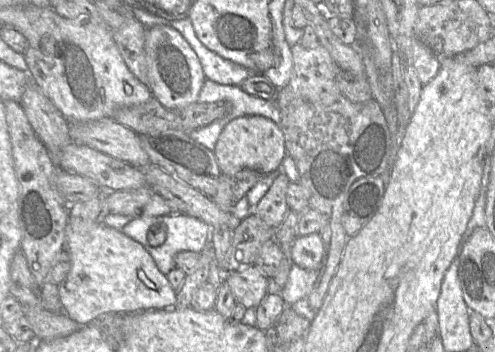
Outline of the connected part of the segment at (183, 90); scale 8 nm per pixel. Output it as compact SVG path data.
M156 25L146 28L144 48L152 96L169 110L196 103L206 77L196 53L185 38L172 27Z

